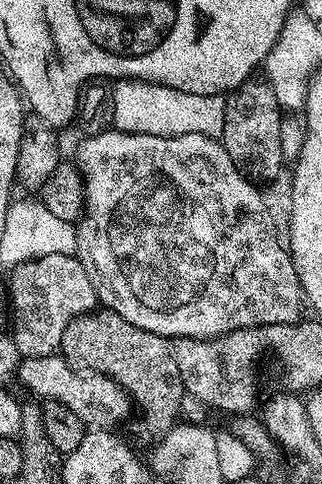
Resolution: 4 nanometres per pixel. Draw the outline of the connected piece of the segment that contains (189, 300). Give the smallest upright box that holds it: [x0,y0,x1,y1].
[74,130,305,338]

